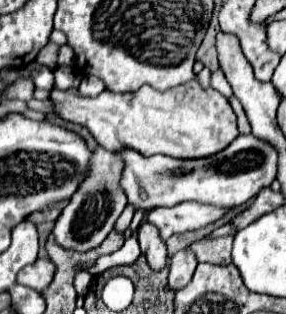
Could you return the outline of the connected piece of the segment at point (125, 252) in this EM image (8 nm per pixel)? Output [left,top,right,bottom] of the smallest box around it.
[87,236,141,276]

